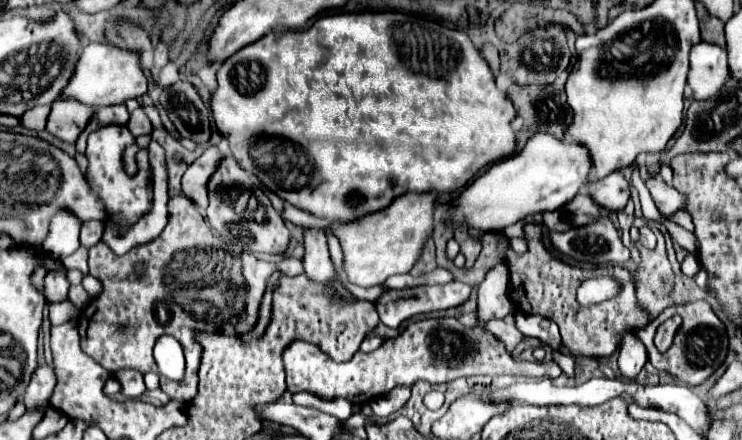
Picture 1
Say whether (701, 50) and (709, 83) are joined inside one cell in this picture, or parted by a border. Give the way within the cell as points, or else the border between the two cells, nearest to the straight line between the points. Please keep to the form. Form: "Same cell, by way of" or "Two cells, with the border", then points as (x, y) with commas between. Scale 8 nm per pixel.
Same cell, by way of (707, 77)

